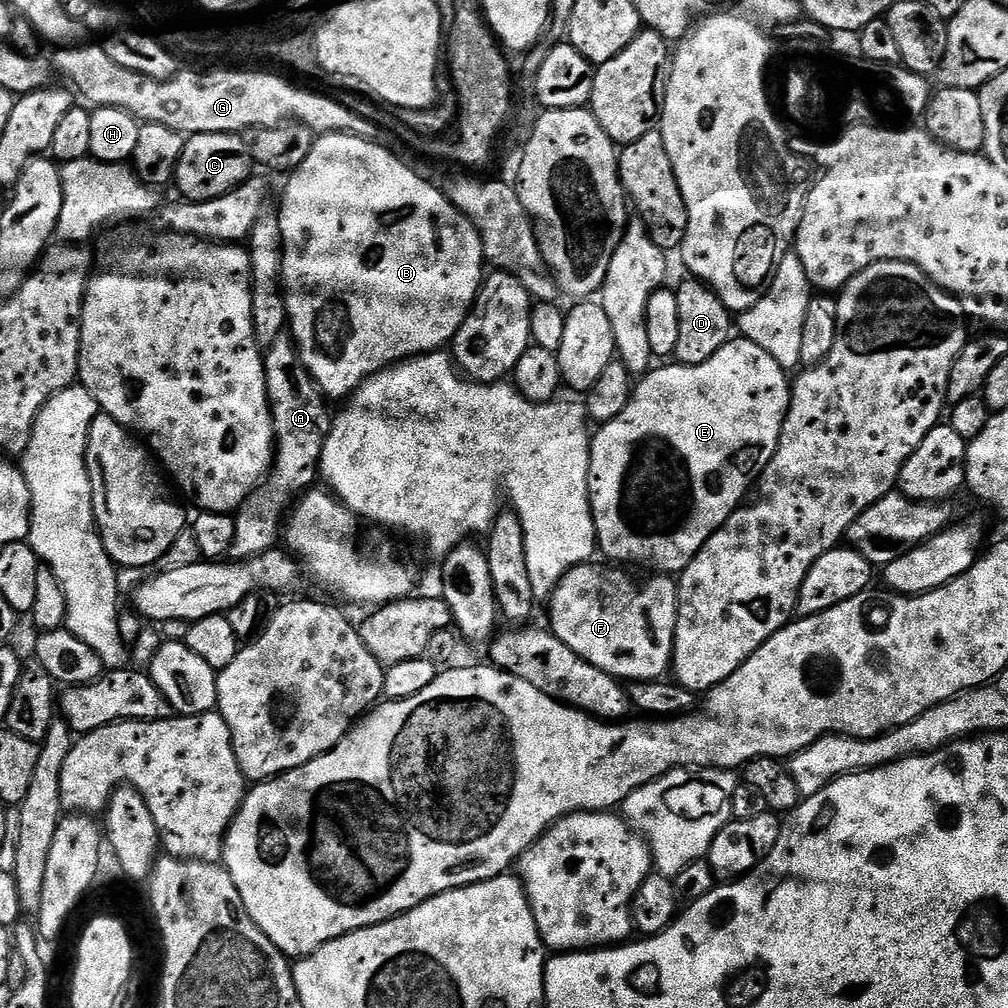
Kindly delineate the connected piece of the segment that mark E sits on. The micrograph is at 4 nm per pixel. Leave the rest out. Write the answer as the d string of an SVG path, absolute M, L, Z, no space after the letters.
M743 338L729 340L726 346L722 346L722 350L718 350L718 354L714 354L714 358L701 364L679 362L669 364L672 364L669 368L653 367L633 387L626 410L622 410L622 414L618 414L618 418L601 424L595 429L590 440L592 453L588 467L588 497L592 507L599 551L605 552L612 559L609 561L615 562L617 565L641 564L644 568L653 568L651 571L656 574L683 572L686 566L690 566L690 562L696 557L698 550L702 550L702 546L706 546L708 539L736 513L737 508L745 503L744 495L751 488L753 491L760 475L766 470L770 458L774 458L774 454L778 450L782 426L792 401L792 384L789 373L782 366L778 366L778 362L774 362L774 358L770 358L770 354L766 354L766 350L762 350L762 346L754 346L754 342Z

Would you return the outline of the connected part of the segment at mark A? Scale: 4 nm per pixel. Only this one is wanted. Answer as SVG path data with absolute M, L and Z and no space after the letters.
M285 334L274 338L274 342L263 353L263 357L268 405L272 407L272 425L276 435L276 447L272 466L266 479L261 483L260 487L255 488L246 497L235 513L236 525L234 526L234 542L232 543L230 556L236 562L253 560L256 556L273 551L279 545L276 544L279 540L281 543L282 525L285 523L294 501L315 485L312 483L317 483L320 455L326 446L326 438L330 434L334 419L333 413L331 411L328 413L329 401L324 393L321 392L320 385L316 383L316 379L306 370L306 366L302 362L300 352L296 348L296 343L292 341L291 335Z

